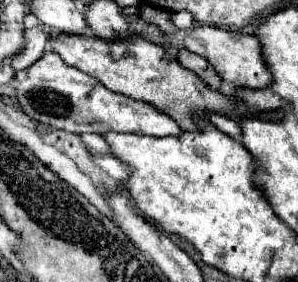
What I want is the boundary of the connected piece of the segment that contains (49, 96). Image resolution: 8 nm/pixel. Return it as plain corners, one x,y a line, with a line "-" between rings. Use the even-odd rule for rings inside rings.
45,52
41,60
27,68
25,80
17,84
17,100
23,112
43,124
61,128
73,134
107,134
107,132
129,132
149,136
179,136
183,130
167,114
153,104
129,98
119,92
111,92
97,78
79,72
79,68
67,66
55,52

